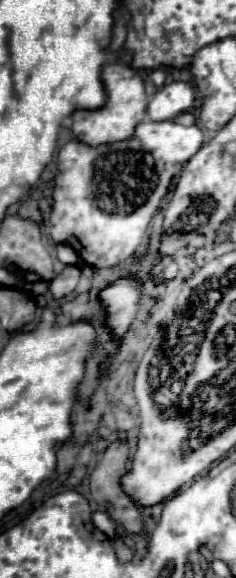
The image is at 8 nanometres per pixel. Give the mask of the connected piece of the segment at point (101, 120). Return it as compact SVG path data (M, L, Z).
M109 63L103 69L103 81L107 87L107 105L99 111L73 113L73 135L81 143L91 147L109 145L133 137L135 127L145 119L145 111L147 111L147 93L145 93L143 79L131 67Z

